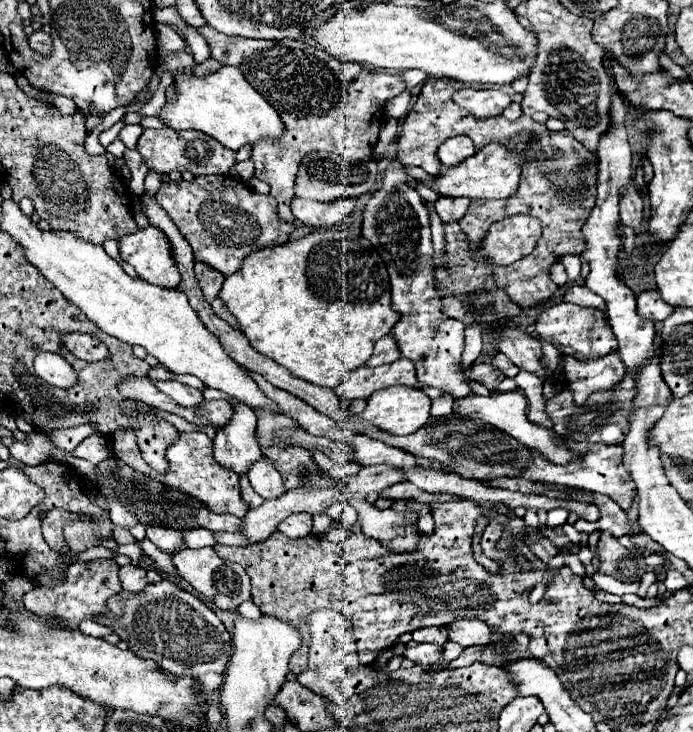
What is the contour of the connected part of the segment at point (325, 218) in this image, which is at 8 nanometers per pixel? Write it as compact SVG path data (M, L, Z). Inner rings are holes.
M293 198L291 210L299 224L313 228L335 228L355 206L353 198L341 198L333 202L313 202L303 198Z

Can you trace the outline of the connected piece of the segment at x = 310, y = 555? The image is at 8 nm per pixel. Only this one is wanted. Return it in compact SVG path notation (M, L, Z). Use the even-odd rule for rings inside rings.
M471 500L431 502L427 506L435 530L433 534L419 534L419 548L415 552L403 552L403 556L399 556L399 552L387 552L377 540L363 534L349 534L347 540L331 544L319 536L291 540L281 532L273 532L267 540L253 546L235 548L217 544L213 550L219 558L245 568L253 582L253 602L263 614L275 614L303 630L303 644L289 662L293 674L301 674L303 668L307 668L311 644L307 618L323 608L335 610L351 622L359 662L371 664L381 650L397 644L403 632L435 626L435 600L443 600L443 604L447 604L447 600L455 600L455 604L461 602L461 596L453 596L453 590L435 588L449 580L461 580L463 574L469 572L469 568L463 566L475 562L471 538L477 518L485 516L485 512ZM421 602L425 602L425 606L421 606Z

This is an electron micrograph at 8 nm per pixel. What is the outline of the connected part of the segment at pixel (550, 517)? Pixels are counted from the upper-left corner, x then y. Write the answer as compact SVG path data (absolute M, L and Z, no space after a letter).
M557 508L557 510L551 510L549 514L547 514L547 526L561 526L561 524L565 524L567 522L567 516L569 516L569 512L567 510L563 510L563 508Z

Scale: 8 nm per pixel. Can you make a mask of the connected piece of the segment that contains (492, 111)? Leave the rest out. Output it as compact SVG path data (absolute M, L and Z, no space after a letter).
M465 88L453 94L453 102L473 116L491 118L509 106L509 94L495 88Z

